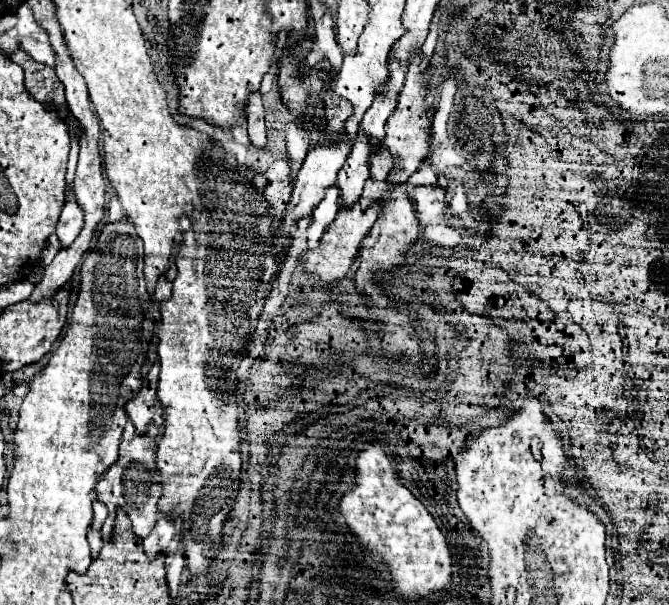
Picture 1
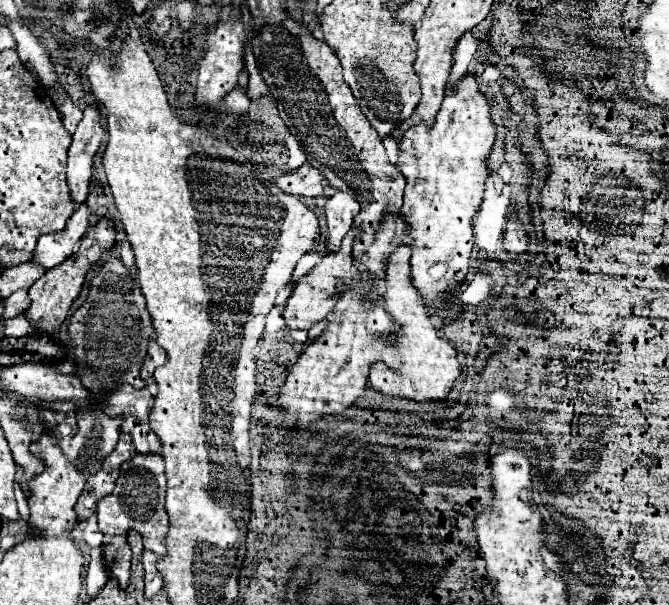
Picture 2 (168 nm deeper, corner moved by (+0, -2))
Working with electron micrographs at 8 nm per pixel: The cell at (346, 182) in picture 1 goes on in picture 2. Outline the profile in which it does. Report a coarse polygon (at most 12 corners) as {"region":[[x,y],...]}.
{"region":[[338,191],[326,201],[328,251],[338,251],[360,203]]}

